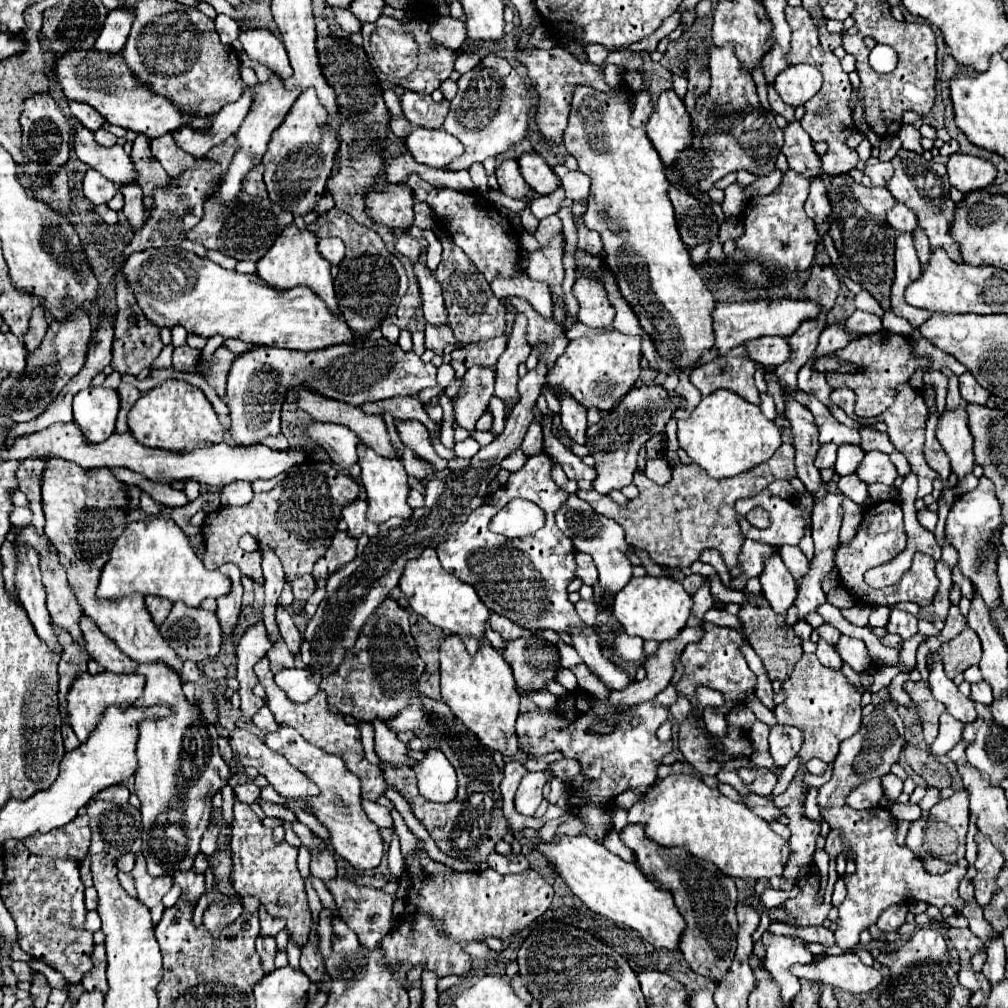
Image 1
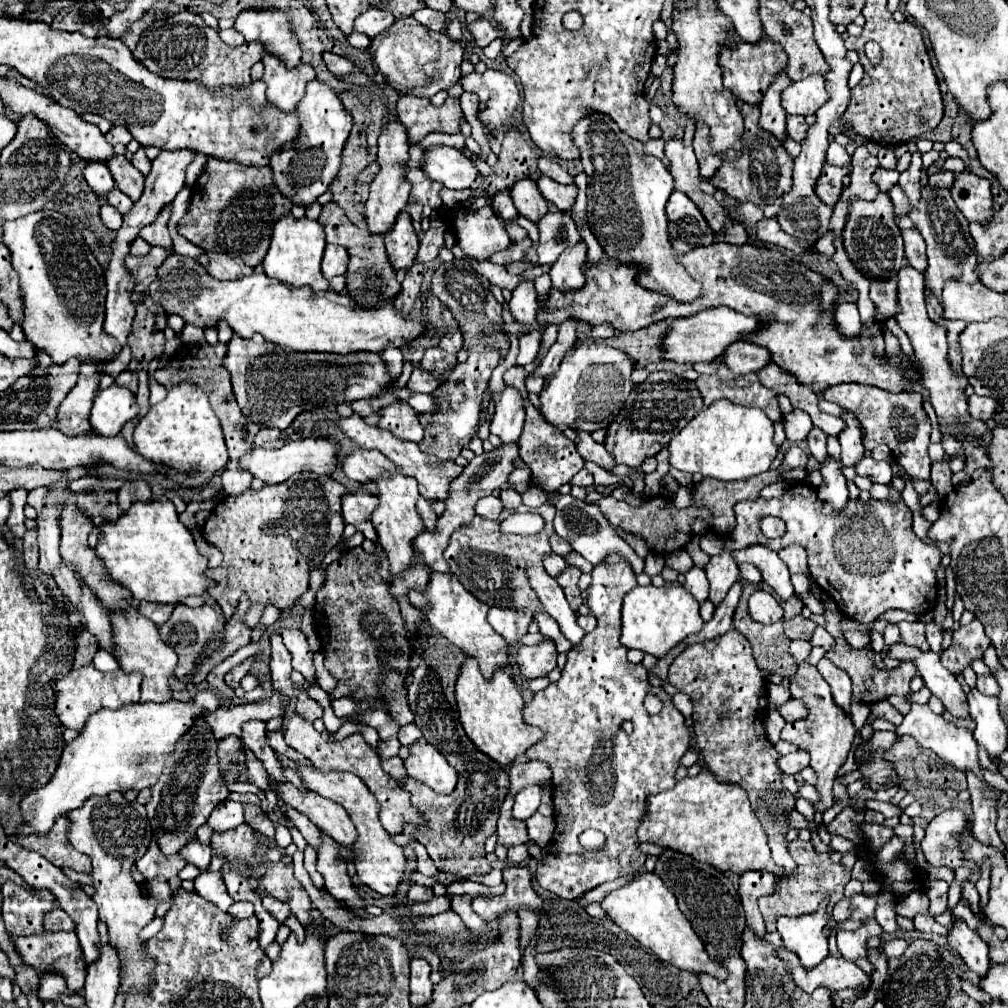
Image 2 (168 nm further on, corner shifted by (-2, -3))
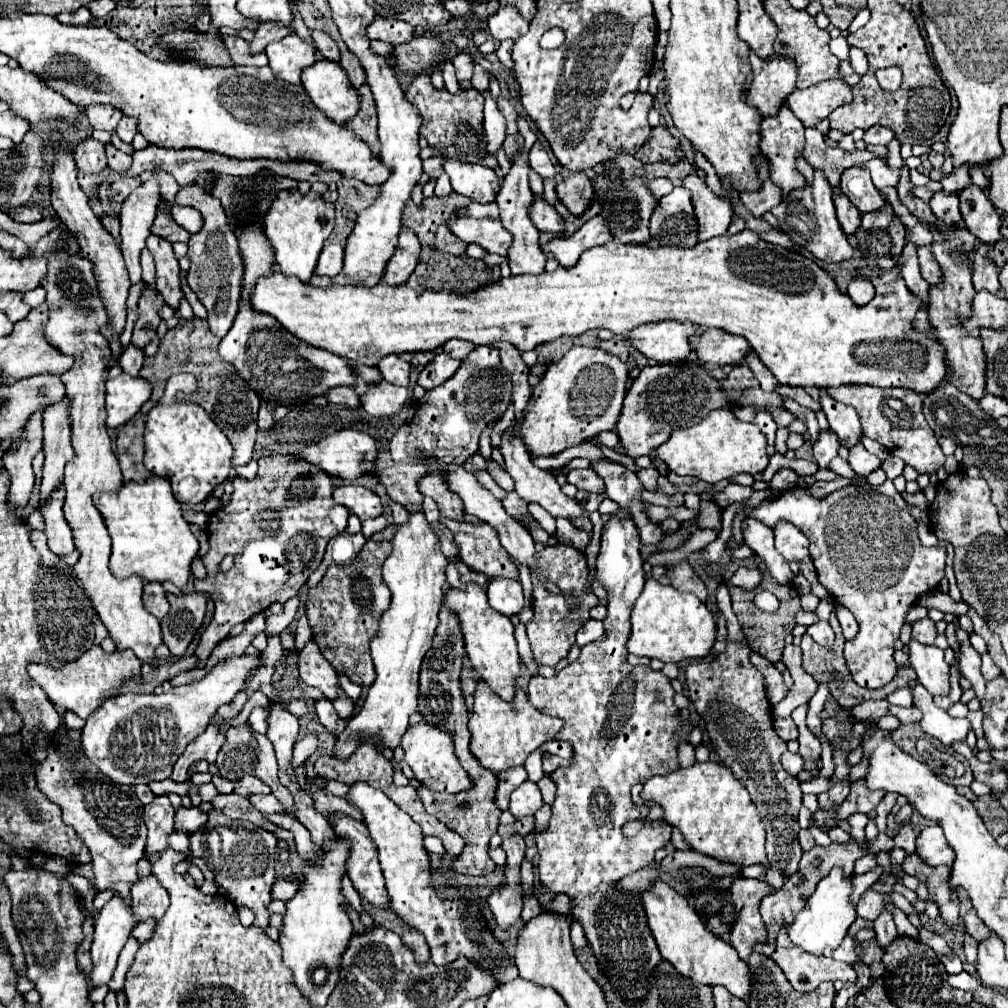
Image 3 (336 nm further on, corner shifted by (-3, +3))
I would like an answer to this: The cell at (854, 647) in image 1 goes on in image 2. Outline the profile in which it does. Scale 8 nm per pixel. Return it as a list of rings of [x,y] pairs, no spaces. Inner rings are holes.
[[[856,630],[844,632],[844,638],[852,648],[864,648],[864,646],[870,644],[870,636],[864,634],[864,632],[856,632]]]

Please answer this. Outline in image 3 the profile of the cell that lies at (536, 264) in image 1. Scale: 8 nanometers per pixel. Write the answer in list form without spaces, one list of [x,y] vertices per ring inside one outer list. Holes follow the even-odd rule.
[[[543,180],[543,186],[545,186],[545,192],[543,192],[543,198],[563,216],[563,218],[567,218],[569,216],[569,210],[561,204],[561,200],[557,198],[557,192],[555,192],[555,182],[553,180]]]

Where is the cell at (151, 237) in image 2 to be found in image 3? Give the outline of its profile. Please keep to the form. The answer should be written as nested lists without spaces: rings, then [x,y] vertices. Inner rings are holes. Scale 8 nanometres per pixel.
[[[151,234],[147,238],[147,248],[151,250],[157,264],[157,290],[161,292],[165,304],[177,310],[183,300],[183,290],[179,286],[179,264],[171,242],[163,242],[163,238]]]

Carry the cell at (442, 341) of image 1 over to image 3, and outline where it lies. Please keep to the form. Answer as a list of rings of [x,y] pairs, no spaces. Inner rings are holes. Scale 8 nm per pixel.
[[[439,352],[435,356],[435,360],[423,368],[423,372],[419,374],[417,384],[425,390],[433,390],[435,386],[449,380],[455,374],[455,370],[459,368],[459,364],[461,362],[457,362],[455,358],[449,358],[445,352]]]

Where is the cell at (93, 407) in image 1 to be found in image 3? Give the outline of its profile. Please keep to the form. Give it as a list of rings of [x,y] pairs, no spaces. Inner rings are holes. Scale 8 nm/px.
[[[121,372],[115,378],[107,378],[107,428],[119,428],[127,424],[149,398],[151,384],[141,376],[129,376]]]

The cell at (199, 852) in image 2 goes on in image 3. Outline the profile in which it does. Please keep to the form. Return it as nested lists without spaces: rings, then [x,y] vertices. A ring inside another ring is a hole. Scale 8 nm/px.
[[[181,806],[175,810],[175,828],[179,832],[191,834],[193,830],[201,830],[201,826],[205,826],[207,822],[207,812],[199,810],[197,806]]]

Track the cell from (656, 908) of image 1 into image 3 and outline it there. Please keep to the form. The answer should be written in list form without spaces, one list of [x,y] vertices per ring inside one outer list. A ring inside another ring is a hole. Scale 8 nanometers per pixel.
[[[653,882],[651,888],[643,894],[643,906],[663,960],[667,960],[681,976],[707,986],[725,986],[735,998],[741,1000],[749,998],[753,982],[749,966],[737,956],[735,948],[729,942],[715,934],[709,934],[703,920],[697,918],[697,912],[689,906],[687,898],[679,896],[665,882]]]

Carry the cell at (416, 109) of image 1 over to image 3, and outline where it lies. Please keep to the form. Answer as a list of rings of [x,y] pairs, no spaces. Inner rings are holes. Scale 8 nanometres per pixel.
[[[427,72],[419,74],[407,88],[405,92],[407,100],[419,108],[421,116],[423,116],[423,124],[421,124],[421,136],[427,138],[431,148],[437,150],[465,150],[465,156],[449,156],[453,160],[459,162],[471,162],[471,164],[481,164],[483,158],[489,154],[485,144],[485,130],[483,130],[483,96],[477,90],[467,90],[461,94],[449,94],[445,88],[437,90],[431,84],[431,78],[427,76]]]

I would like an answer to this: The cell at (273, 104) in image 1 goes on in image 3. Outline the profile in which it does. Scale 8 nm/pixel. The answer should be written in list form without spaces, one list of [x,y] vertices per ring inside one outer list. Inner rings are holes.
[[[295,32],[265,48],[271,70],[289,84],[301,84],[301,70],[315,62],[315,46],[303,42]]]

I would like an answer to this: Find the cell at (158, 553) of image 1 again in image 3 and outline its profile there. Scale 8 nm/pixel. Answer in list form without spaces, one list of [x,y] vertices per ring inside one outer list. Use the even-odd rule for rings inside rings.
[[[149,476],[145,482],[123,482],[123,486],[117,492],[99,492],[93,496],[95,508],[101,512],[105,526],[109,530],[113,552],[111,552],[111,572],[117,578],[127,576],[141,576],[145,582],[173,582],[177,588],[183,588],[191,576],[191,562],[197,556],[199,542],[193,536],[189,522],[183,518],[181,504],[173,498],[171,484],[165,480],[165,476]]]

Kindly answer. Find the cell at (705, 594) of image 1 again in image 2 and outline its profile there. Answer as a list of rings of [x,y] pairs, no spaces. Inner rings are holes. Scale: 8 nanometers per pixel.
[[[794,484],[782,498],[742,500],[734,506],[734,512],[736,528],[726,538],[724,552],[720,556],[712,556],[706,566],[706,576],[710,580],[710,600],[714,606],[724,600],[730,586],[740,578],[739,566],[732,560],[730,552],[748,548],[752,540],[758,540],[775,552],[791,544],[800,544],[808,552],[810,574],[844,614],[862,624],[862,632],[870,632],[872,620],[888,608],[924,614],[936,602],[938,582],[934,568],[940,564],[942,552],[936,546],[922,542],[914,534],[912,512],[906,506],[890,508],[882,500],[870,500],[868,504],[850,500],[848,512],[844,512],[844,516],[830,516],[832,508],[824,508],[824,504],[816,500],[814,488],[806,484]],[[762,516],[782,518],[786,522],[784,536],[776,539],[765,537],[758,526]]]

